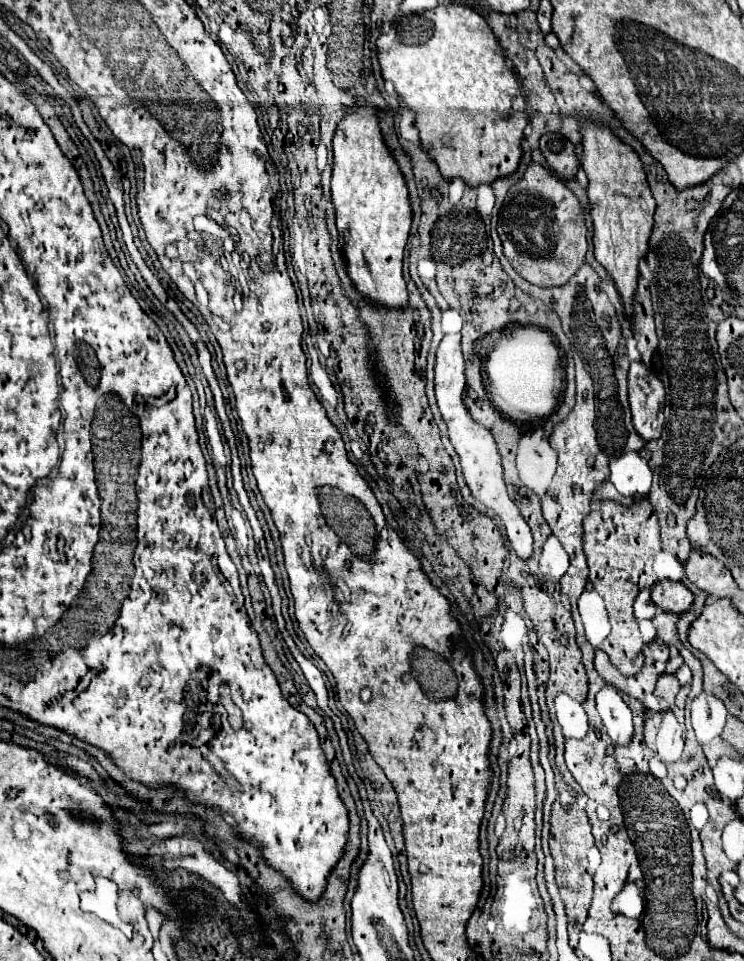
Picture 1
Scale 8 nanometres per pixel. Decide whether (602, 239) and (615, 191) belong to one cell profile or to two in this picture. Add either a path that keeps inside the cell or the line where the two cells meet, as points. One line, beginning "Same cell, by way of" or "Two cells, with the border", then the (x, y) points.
Same cell, by way of (609, 213)

